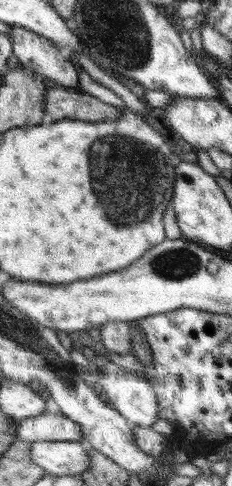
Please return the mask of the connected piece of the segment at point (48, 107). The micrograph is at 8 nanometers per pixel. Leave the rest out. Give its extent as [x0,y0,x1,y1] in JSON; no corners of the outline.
[44,87,125,122]

